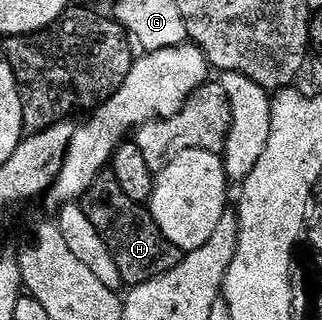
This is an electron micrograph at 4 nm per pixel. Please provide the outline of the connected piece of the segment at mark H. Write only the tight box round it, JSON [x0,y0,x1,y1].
[80,173,183,287]

